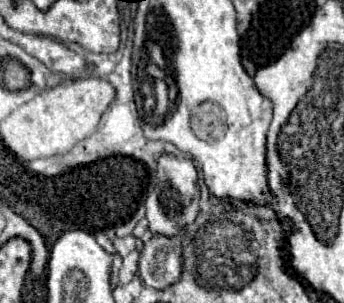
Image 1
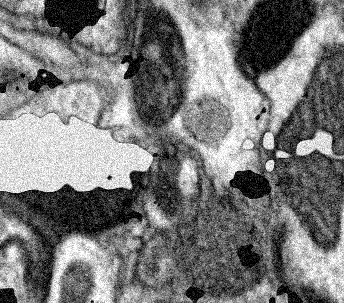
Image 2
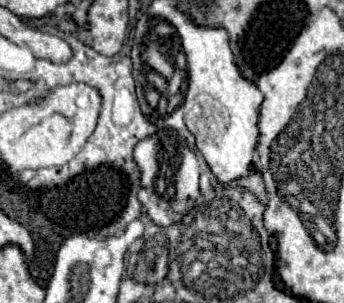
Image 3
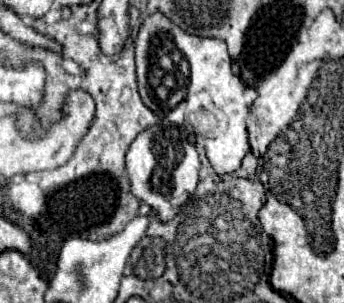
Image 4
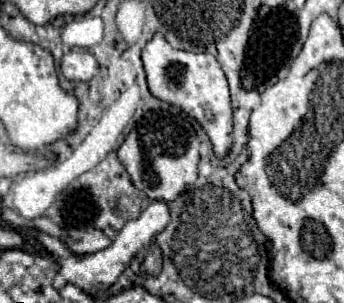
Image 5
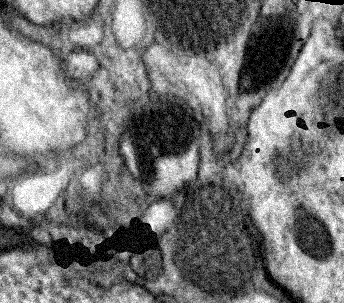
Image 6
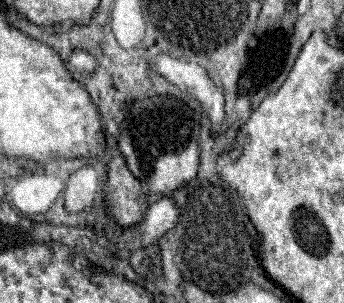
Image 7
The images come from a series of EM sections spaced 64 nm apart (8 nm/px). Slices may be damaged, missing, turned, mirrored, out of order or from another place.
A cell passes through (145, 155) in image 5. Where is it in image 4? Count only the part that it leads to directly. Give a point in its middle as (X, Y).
(164, 168)

